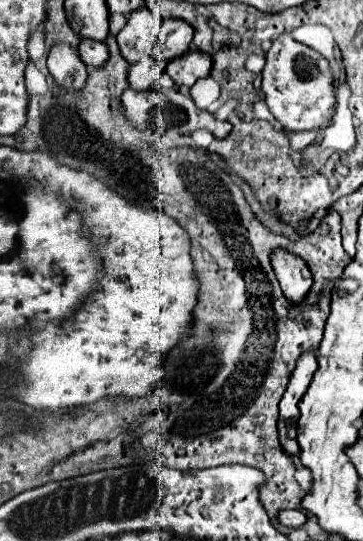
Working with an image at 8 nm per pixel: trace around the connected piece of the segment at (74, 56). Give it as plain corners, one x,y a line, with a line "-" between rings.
55,44
47,58
47,68
53,80
63,90
81,90
87,80
87,68
81,62
77,50
73,50
69,44

